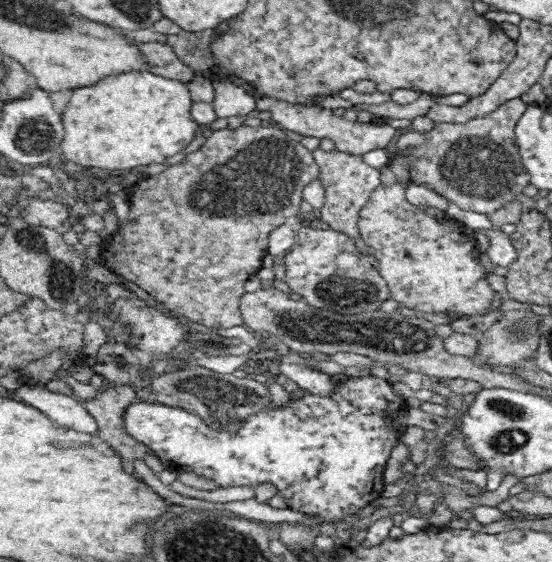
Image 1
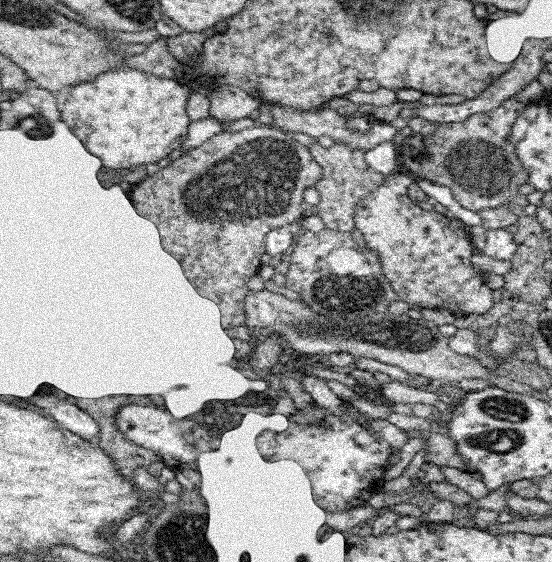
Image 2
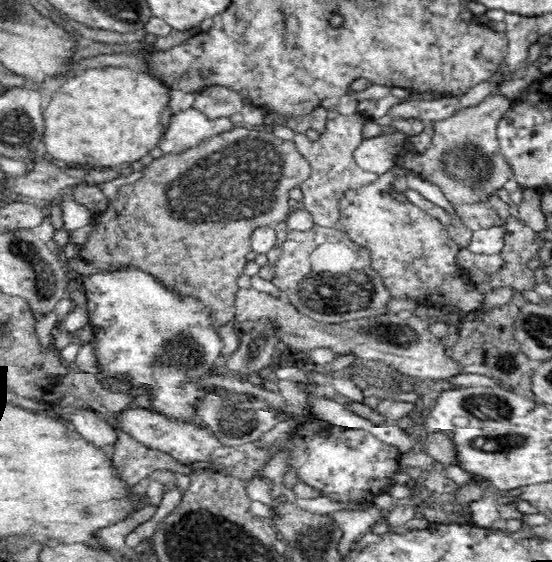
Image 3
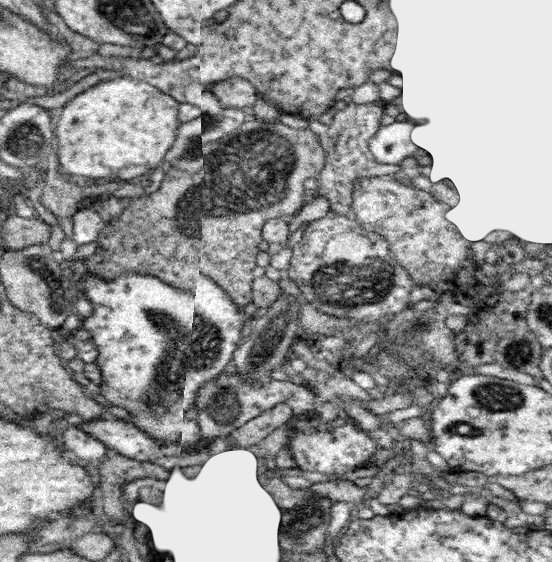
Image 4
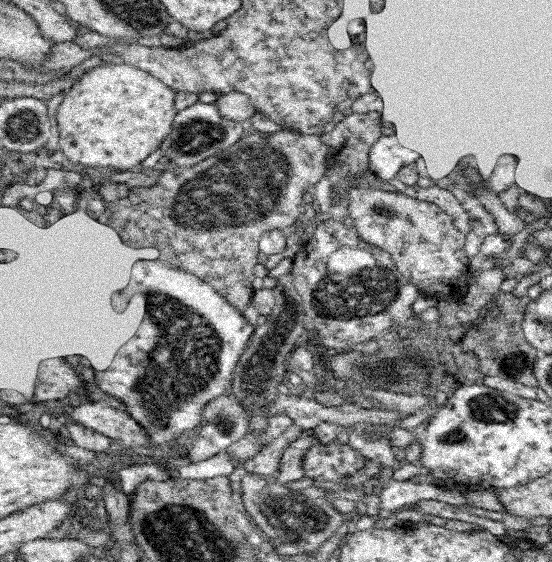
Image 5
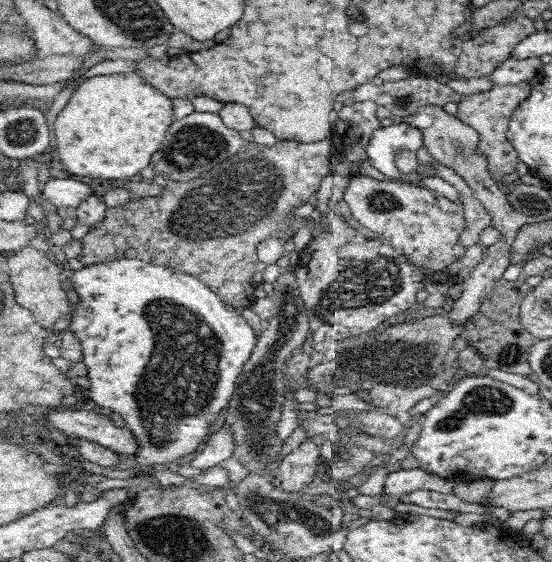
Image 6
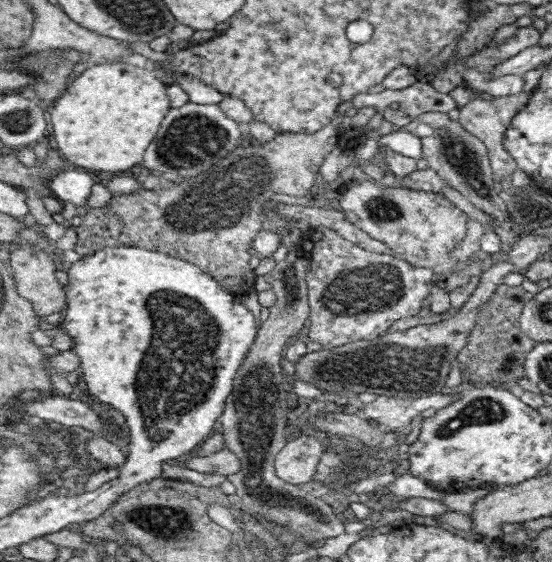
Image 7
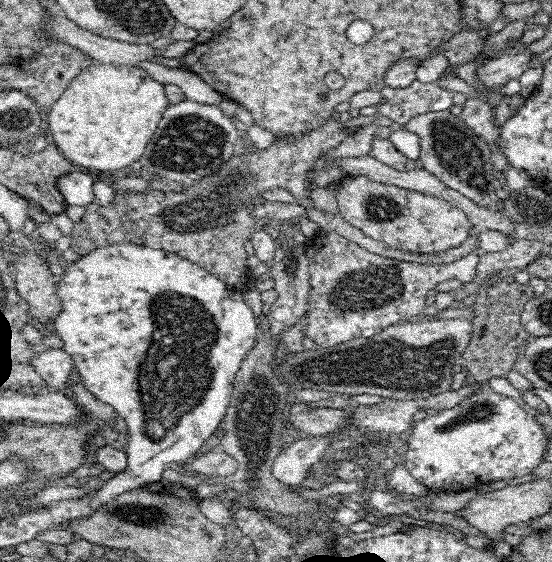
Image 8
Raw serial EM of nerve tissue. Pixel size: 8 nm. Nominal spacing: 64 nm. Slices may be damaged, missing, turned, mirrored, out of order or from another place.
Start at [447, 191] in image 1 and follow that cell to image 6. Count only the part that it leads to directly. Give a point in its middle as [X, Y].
[488, 112]

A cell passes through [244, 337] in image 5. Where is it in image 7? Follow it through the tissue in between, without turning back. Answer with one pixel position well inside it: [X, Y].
[162, 341]

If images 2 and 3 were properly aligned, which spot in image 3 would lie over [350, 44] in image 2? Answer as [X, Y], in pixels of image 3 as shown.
[336, 42]

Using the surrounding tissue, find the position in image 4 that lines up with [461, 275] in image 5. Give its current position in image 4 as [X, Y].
[462, 263]

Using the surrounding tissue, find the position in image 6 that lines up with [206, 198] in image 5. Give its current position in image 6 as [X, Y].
[207, 207]

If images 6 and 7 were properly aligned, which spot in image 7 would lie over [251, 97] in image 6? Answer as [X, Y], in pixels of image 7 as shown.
[250, 88]

